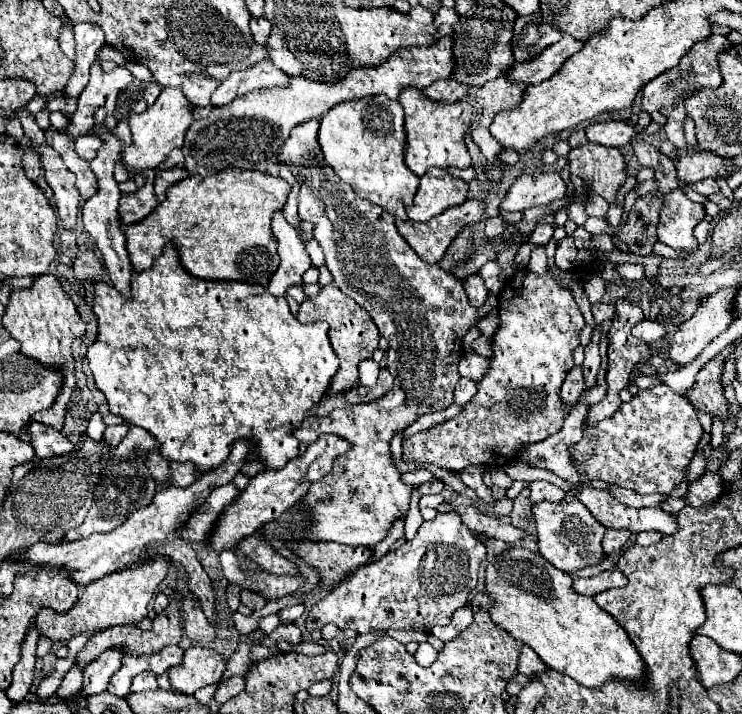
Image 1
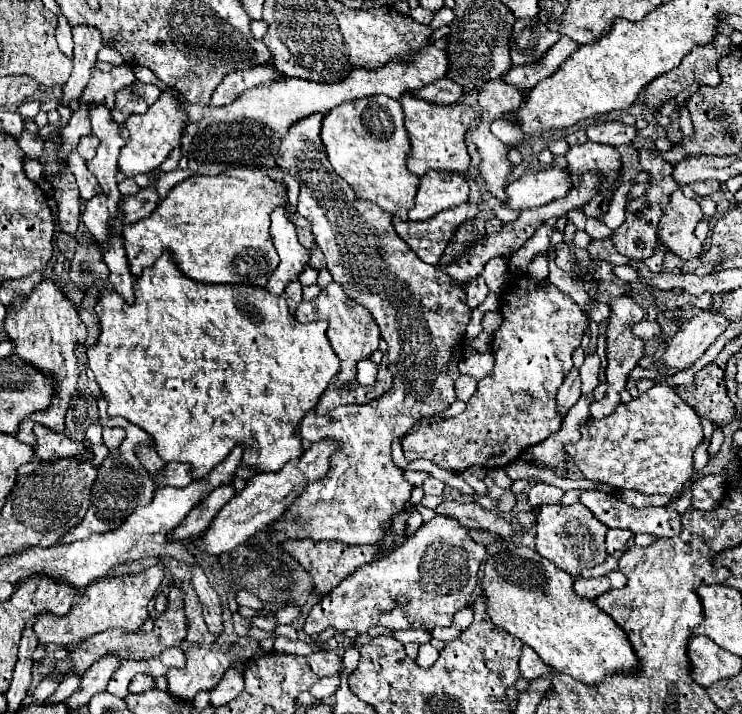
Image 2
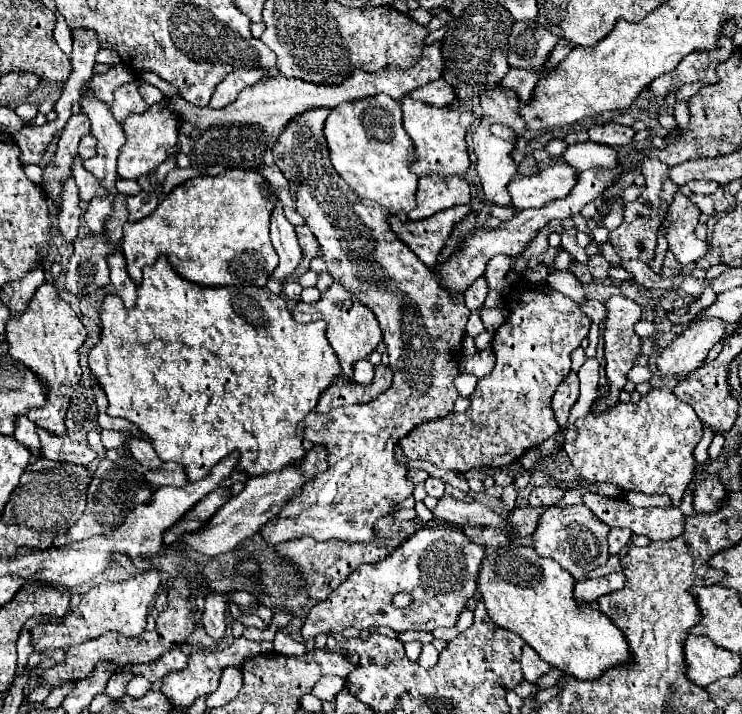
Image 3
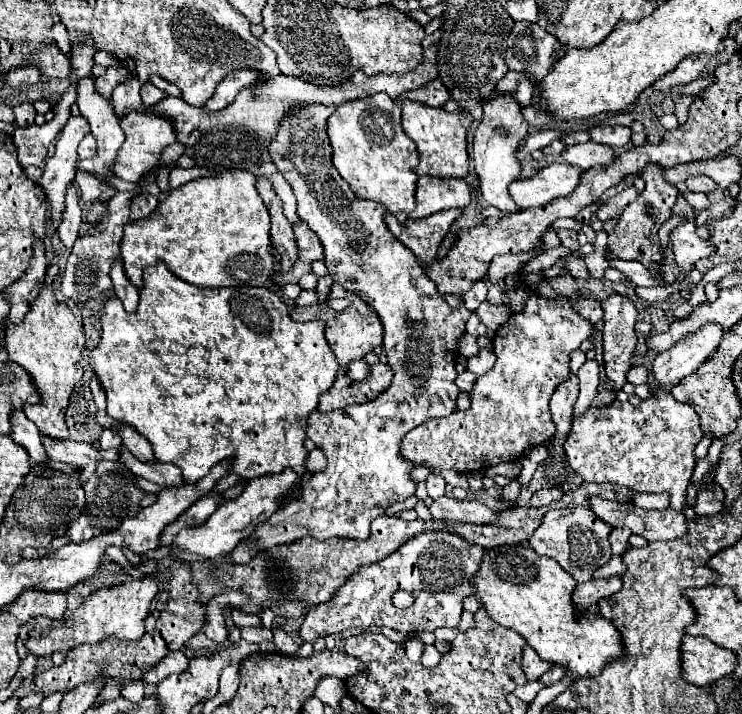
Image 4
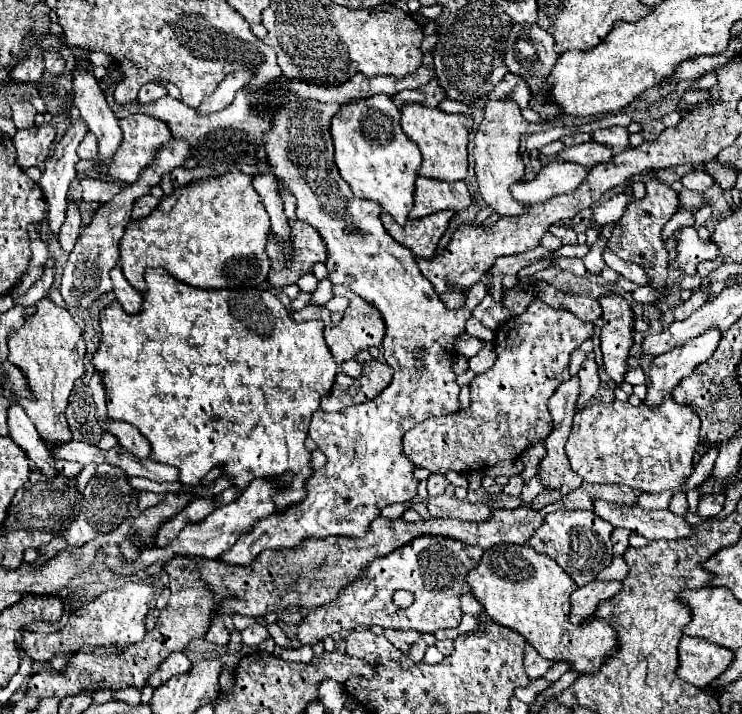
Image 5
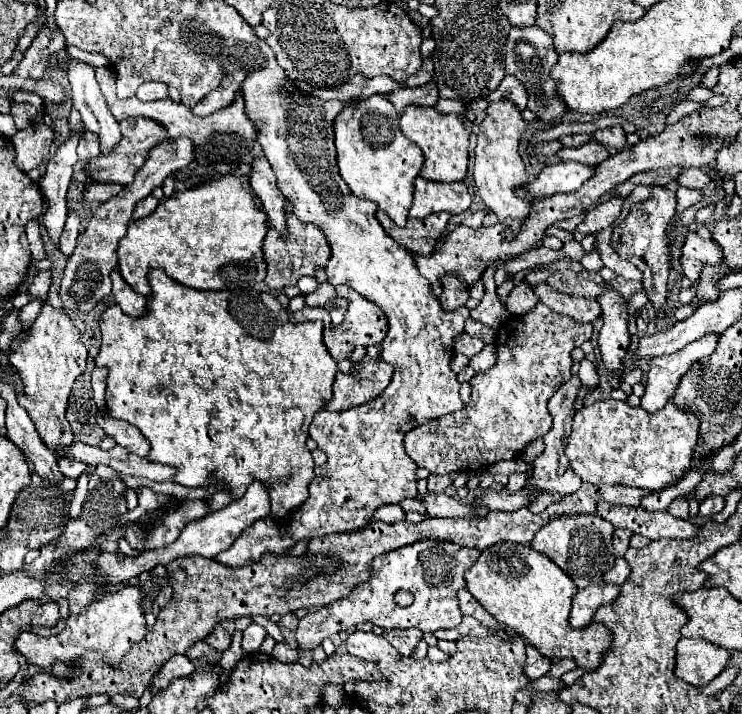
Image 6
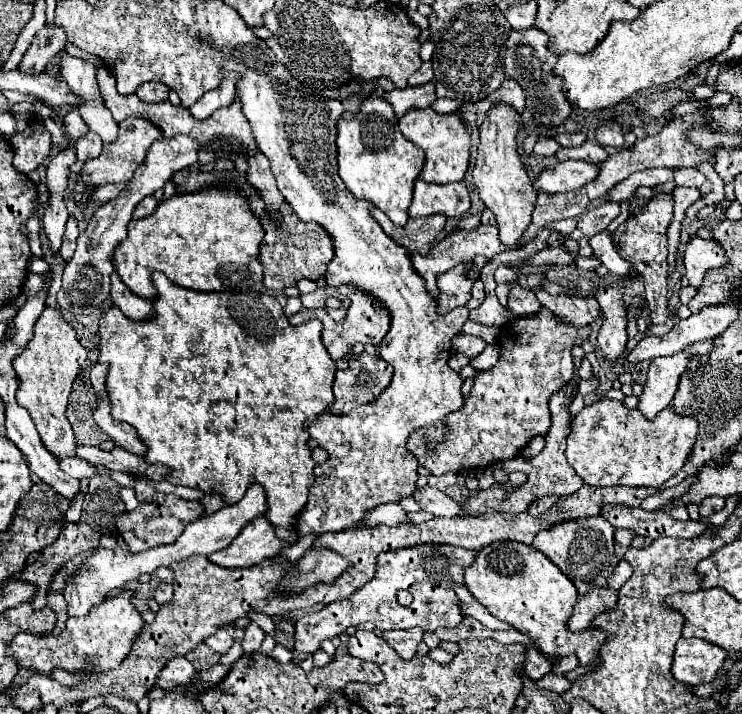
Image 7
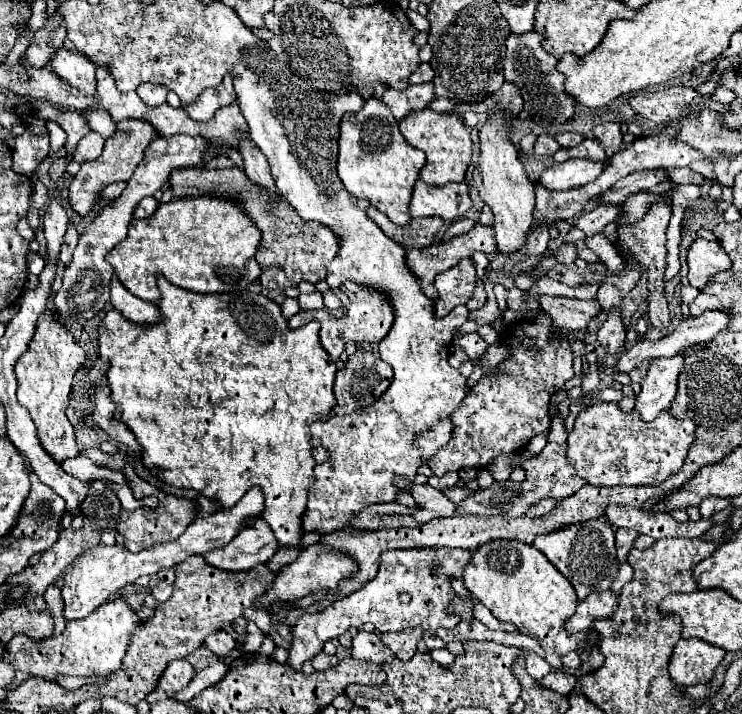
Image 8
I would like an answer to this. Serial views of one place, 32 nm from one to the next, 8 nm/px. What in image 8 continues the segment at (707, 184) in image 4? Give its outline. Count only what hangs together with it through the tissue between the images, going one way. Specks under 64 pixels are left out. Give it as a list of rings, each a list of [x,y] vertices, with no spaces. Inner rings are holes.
[[[668,168],[666,174],[674,184],[704,184],[704,178],[690,168]]]

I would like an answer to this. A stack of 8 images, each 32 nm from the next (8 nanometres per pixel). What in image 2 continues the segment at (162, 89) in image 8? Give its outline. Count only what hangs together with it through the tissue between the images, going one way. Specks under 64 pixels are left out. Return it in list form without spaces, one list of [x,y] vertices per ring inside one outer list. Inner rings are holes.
[[[136,80],[132,86],[134,86],[134,92],[136,92],[138,96],[142,96],[144,100],[148,100],[148,102],[158,100],[158,96],[162,94],[156,86],[152,86],[152,84],[144,84],[144,82],[140,82],[140,80]]]

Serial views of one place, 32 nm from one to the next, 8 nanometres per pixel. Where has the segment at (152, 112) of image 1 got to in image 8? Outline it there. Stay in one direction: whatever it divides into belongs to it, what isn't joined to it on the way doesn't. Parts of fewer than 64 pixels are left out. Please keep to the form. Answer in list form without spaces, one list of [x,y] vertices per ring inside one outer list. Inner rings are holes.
[[[122,120],[122,122],[116,124],[114,138],[106,140],[102,156],[98,160],[84,162],[80,166],[80,172],[74,176],[74,180],[72,180],[70,188],[68,188],[68,200],[70,200],[72,208],[78,212],[78,216],[84,218],[84,216],[90,214],[90,210],[102,198],[102,190],[108,184],[132,178],[134,168],[144,158],[144,150],[150,144],[150,138],[156,138],[156,130],[148,122],[142,122],[142,120]]]

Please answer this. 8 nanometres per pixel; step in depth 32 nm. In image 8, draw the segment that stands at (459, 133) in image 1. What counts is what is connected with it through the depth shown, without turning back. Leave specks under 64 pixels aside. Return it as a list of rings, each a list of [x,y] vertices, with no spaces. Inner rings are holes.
[[[430,108],[412,112],[400,122],[400,132],[410,142],[410,146],[422,150],[426,154],[426,166],[420,172],[420,180],[426,184],[448,184],[448,182],[464,182],[466,168],[472,158],[472,140],[470,126],[456,114],[438,114]]]

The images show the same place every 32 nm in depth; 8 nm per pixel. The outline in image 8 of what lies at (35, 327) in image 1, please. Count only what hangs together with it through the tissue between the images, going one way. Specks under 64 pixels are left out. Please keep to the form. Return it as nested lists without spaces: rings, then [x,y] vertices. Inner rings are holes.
[[[46,310],[38,318],[36,334],[30,346],[26,354],[22,354],[22,358],[16,362],[16,376],[18,376],[18,402],[30,412],[42,448],[58,464],[62,464],[64,460],[80,454],[74,438],[74,428],[66,418],[66,406],[68,406],[68,394],[74,372],[86,360],[86,352],[74,342],[72,334],[66,330],[66,326],[62,326],[56,320],[52,312],[54,310]]]

